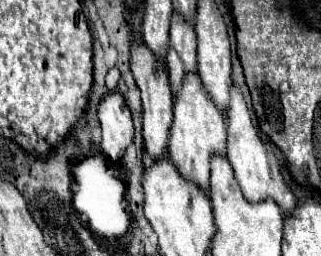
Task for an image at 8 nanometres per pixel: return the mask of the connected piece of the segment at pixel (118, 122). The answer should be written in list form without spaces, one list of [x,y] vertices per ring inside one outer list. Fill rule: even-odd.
[[[117,90],[107,92],[97,108],[97,118],[101,126],[101,148],[109,160],[121,160],[129,142],[133,140],[131,112],[125,104],[123,94]]]

